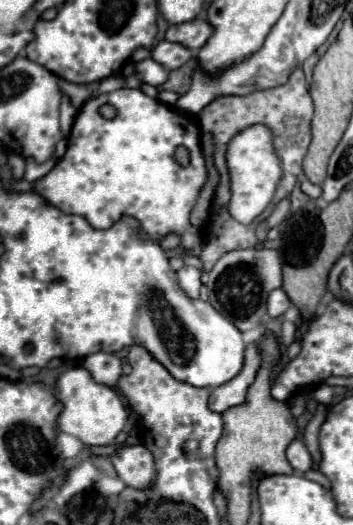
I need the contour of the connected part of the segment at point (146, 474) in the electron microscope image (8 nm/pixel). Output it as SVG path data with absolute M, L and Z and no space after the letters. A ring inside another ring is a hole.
M126 445L112 455L118 477L130 487L150 487L154 481L154 459L144 445Z

